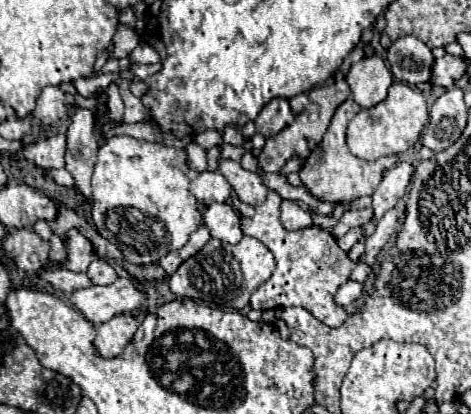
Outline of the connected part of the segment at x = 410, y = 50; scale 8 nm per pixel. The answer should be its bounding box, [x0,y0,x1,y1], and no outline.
[386,35,434,85]

